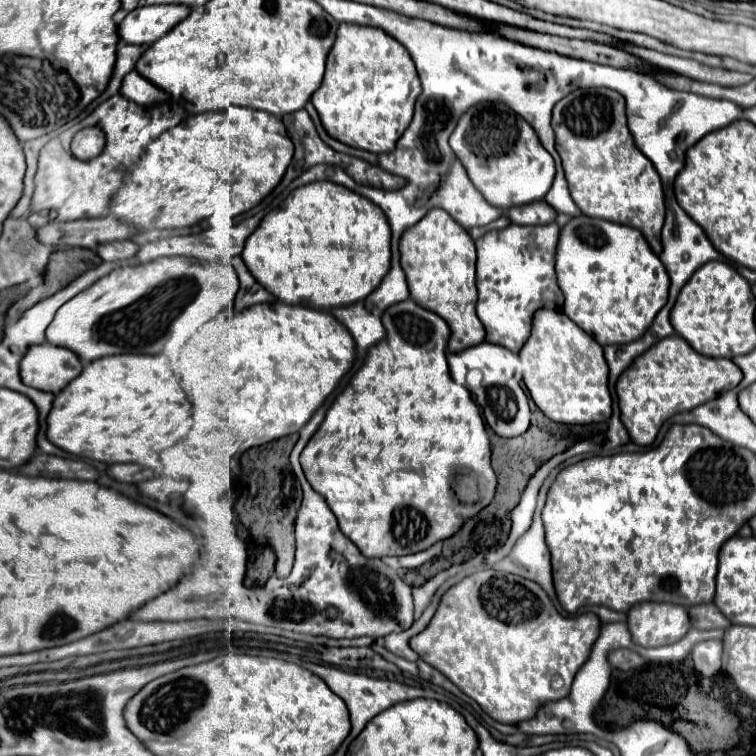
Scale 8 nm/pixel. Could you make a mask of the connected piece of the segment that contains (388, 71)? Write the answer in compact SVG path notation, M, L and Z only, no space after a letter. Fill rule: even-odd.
M343 22L327 58L323 84L311 102L317 106L321 124L329 136L353 148L383 154L393 152L409 126L419 94L421 82L403 44L381 28Z

